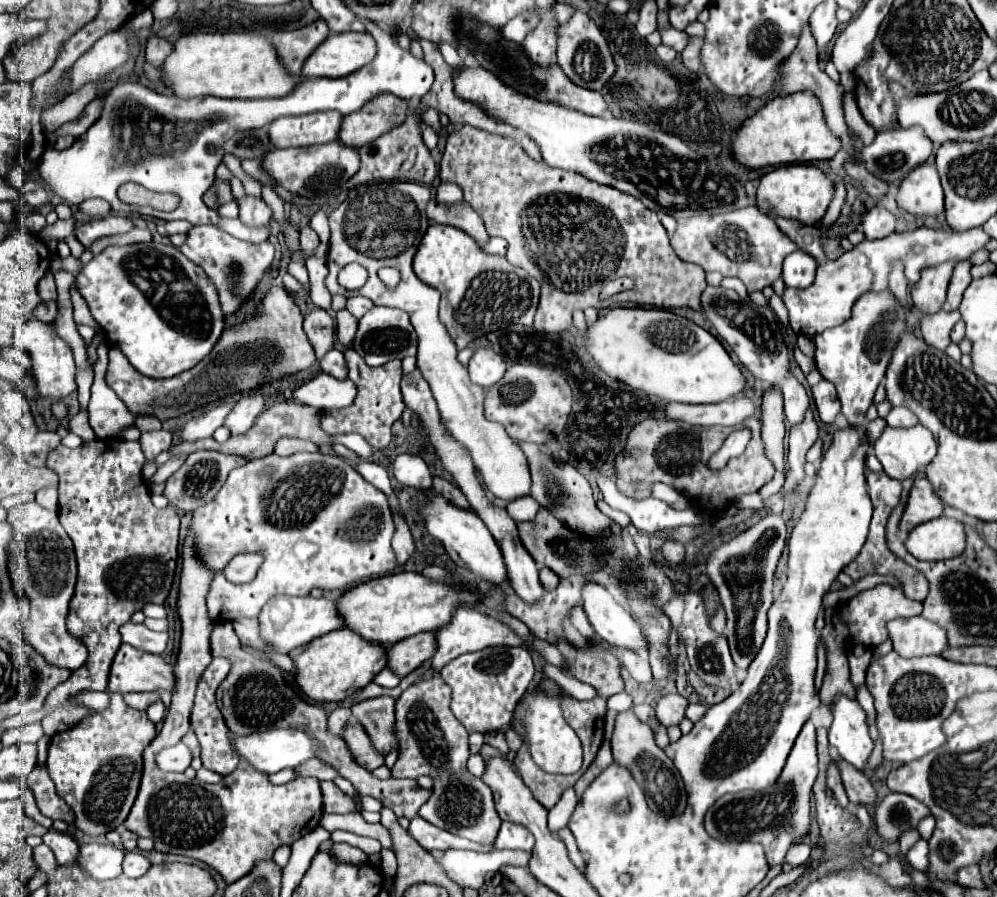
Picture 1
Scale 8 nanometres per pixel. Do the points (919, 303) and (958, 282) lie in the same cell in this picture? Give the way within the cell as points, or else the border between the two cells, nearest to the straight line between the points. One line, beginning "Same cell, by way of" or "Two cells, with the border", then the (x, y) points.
Two cells, with the border (942, 310), (942, 307), (944, 306), (944, 303), (947, 299), (948, 285), (950, 282), (950, 277), (953, 273), (955, 262)

